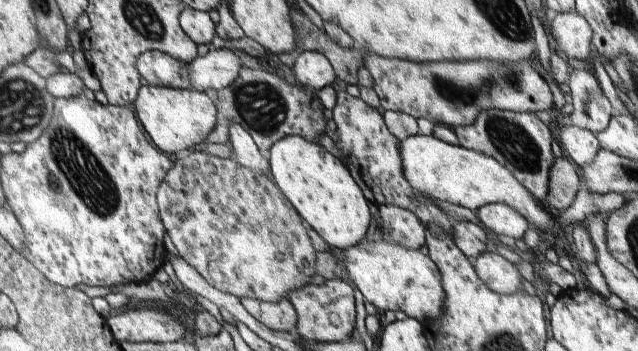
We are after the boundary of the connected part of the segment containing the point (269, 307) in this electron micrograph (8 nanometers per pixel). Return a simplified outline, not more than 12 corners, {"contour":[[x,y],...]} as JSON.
{"contour":[[289,298],[271,303],[241,299],[243,307],[276,332],[297,329]]}

